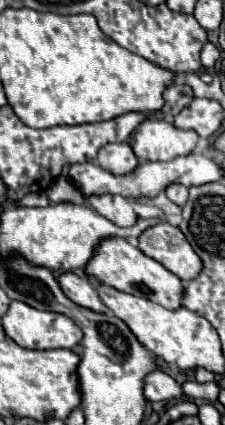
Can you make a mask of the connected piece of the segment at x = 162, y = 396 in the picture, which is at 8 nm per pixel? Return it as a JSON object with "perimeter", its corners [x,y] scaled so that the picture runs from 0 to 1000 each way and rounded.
{"perimeter":[[[680,871],[644,885],[644,936],[662,946],[804,936],[804,927],[813,927],[804,908],[760,885],[742,885],[733,875]]]}

